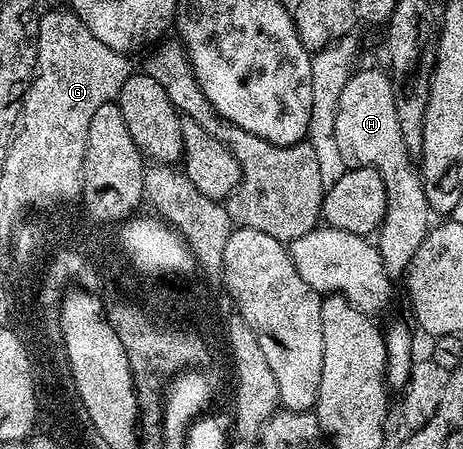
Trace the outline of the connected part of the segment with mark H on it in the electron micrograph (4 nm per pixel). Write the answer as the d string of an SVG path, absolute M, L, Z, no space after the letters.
M356 70L345 89L341 89L335 118L334 150L340 159L347 155L347 159L355 159L355 167L372 167L383 178L387 190L387 209L375 244L388 274L391 277L402 276L413 253L417 253L421 241L425 241L433 226L433 212L413 157L405 149L405 137L401 137L397 105L393 105L391 76L386 70Z

